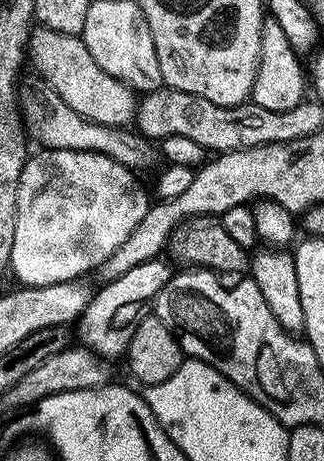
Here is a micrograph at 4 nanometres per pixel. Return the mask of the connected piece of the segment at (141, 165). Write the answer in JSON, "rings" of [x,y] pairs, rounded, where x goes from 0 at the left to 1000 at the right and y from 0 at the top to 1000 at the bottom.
{"rings":[[[99,171],[74,193],[68,187],[52,226],[93,304],[105,312],[111,306],[133,323],[309,332],[407,371],[466,367],[478,356],[494,356],[494,325],[438,289],[398,275],[287,267],[262,258],[262,249],[238,249],[238,241],[225,241],[225,232],[213,232],[213,223],[201,223],[201,215],[188,215],[188,206],[176,206],[176,197],[154,193],[136,176]]]}

